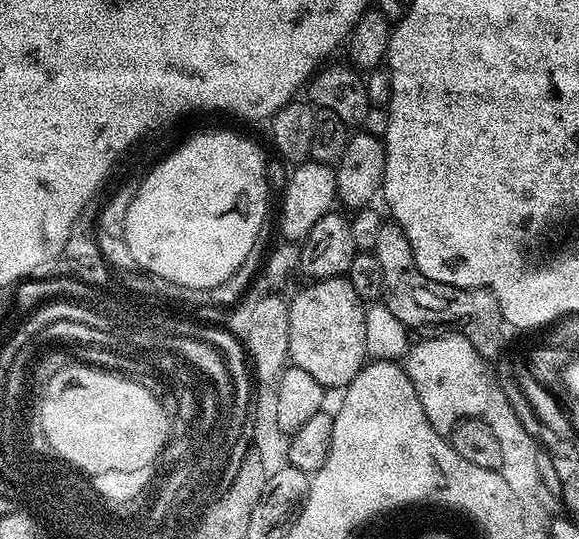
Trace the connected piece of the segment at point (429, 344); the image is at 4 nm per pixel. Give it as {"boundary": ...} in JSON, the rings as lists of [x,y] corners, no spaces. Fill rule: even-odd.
{"boundary":[[[443,331],[440,337],[427,337],[410,346],[410,356],[415,358],[413,368],[413,391],[421,399],[428,423],[436,429],[449,427],[449,419],[457,415],[467,416],[467,407],[489,407],[491,385],[487,382],[485,358],[465,339],[465,335],[454,331]]]}

